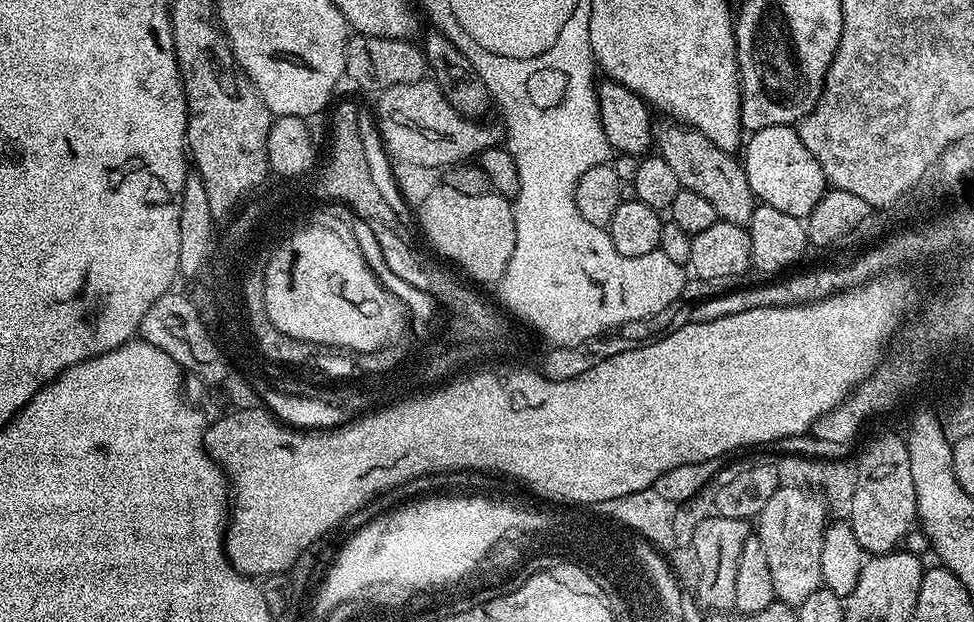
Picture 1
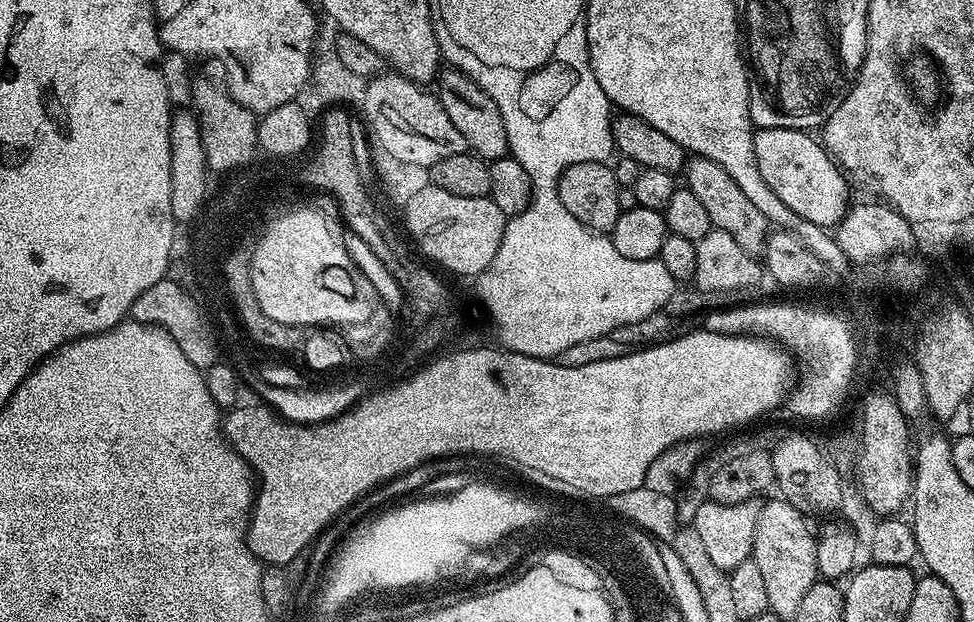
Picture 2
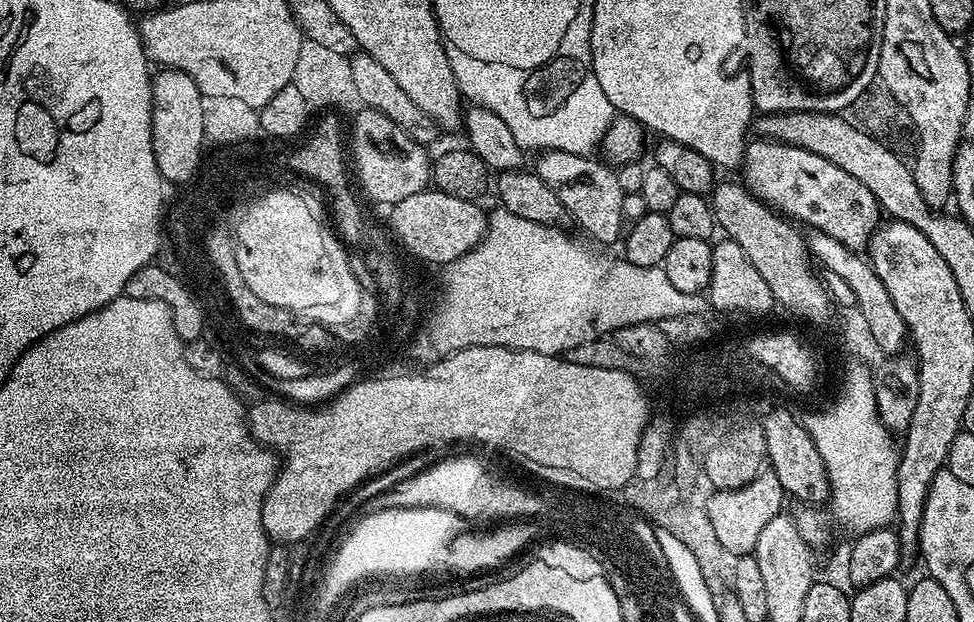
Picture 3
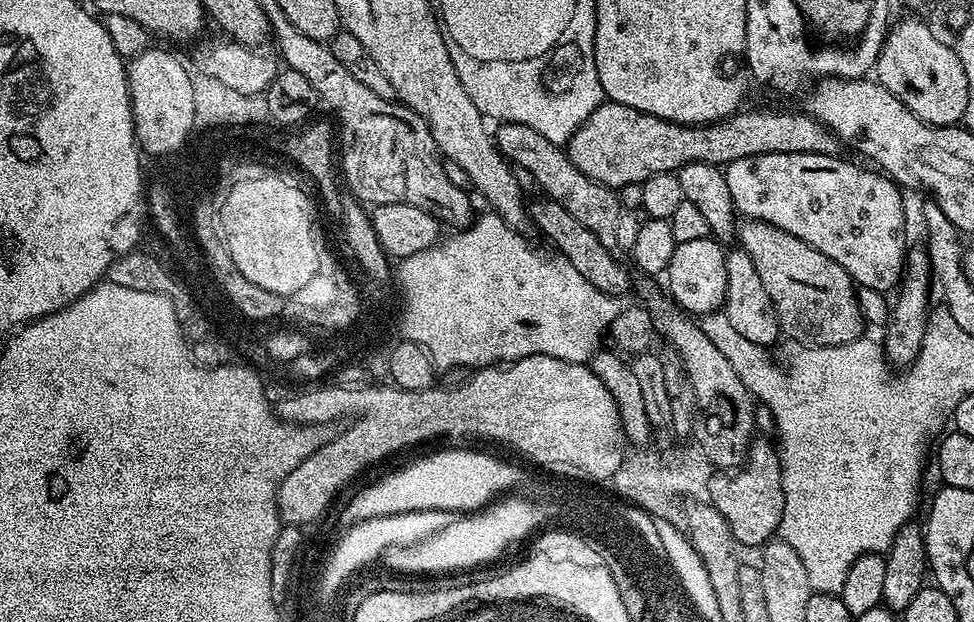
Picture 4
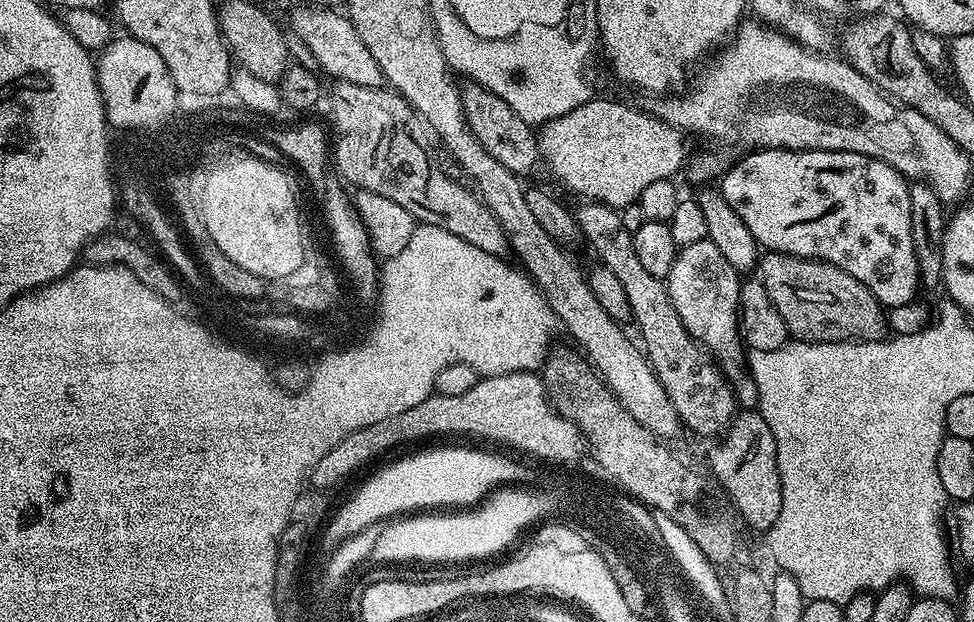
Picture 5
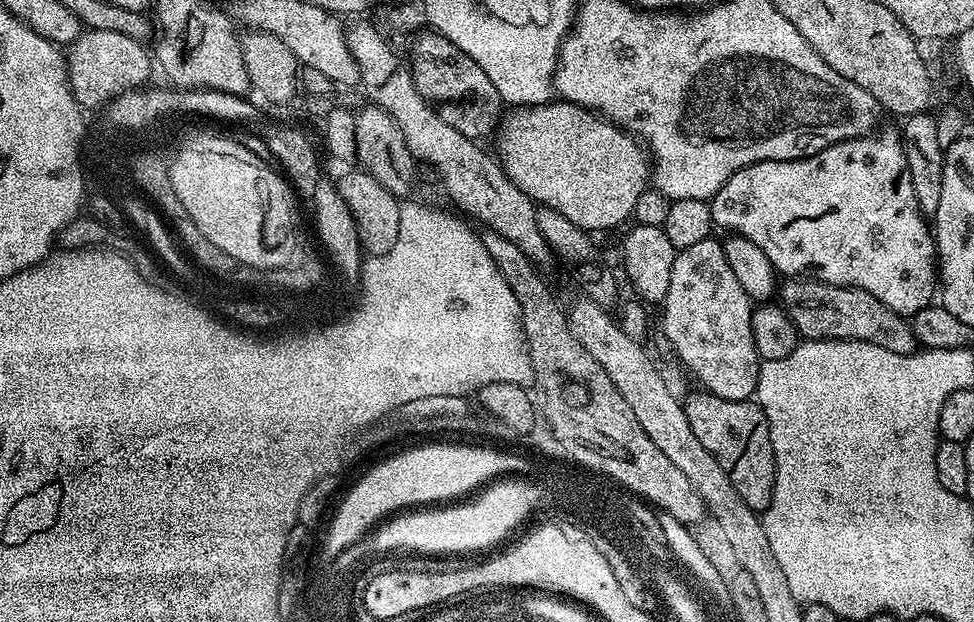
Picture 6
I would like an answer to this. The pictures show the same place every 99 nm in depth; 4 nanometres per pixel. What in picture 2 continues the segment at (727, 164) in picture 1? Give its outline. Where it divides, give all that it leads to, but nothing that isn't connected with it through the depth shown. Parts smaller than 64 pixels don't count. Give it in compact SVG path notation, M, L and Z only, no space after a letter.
M693 155L687 161L687 176L686 187L702 201L702 206L706 206L706 214L710 214L713 229L727 232L742 249L755 258L759 257L764 251L764 241L770 231L770 225L768 219L758 210L758 206L754 206L754 202L750 202L746 194L742 194L738 182L734 182L734 178L730 178L730 174L726 174L726 170L718 166L718 162L705 156Z

